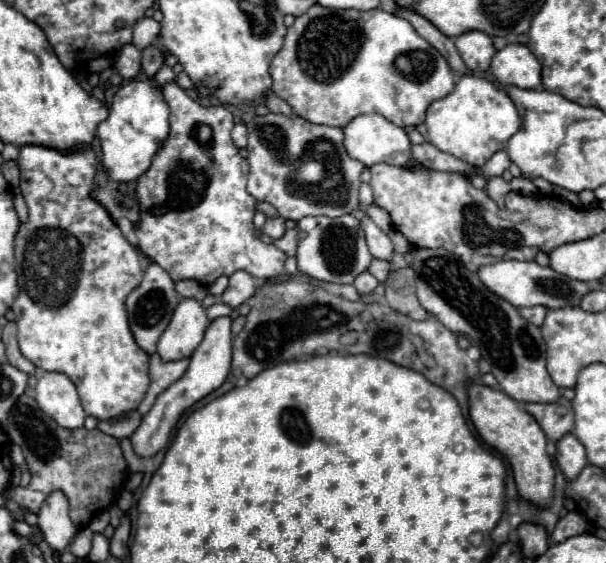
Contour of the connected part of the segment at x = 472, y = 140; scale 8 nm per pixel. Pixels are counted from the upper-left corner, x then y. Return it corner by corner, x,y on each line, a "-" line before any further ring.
463,75
453,93
433,101
427,109
427,139
441,151
469,165
483,165
493,153
505,149
509,137
521,127
521,117
507,93
477,75

